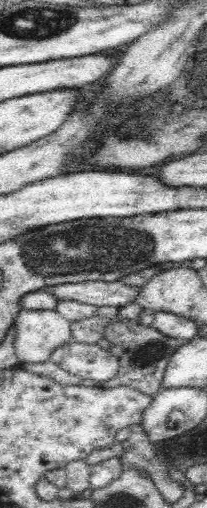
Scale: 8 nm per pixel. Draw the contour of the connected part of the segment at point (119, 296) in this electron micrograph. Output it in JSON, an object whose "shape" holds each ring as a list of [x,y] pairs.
{"shape":[[[89,280],[45,286],[41,291],[49,293],[57,300],[73,300],[83,304],[122,307],[136,300],[141,287],[126,286],[119,281]]]}

